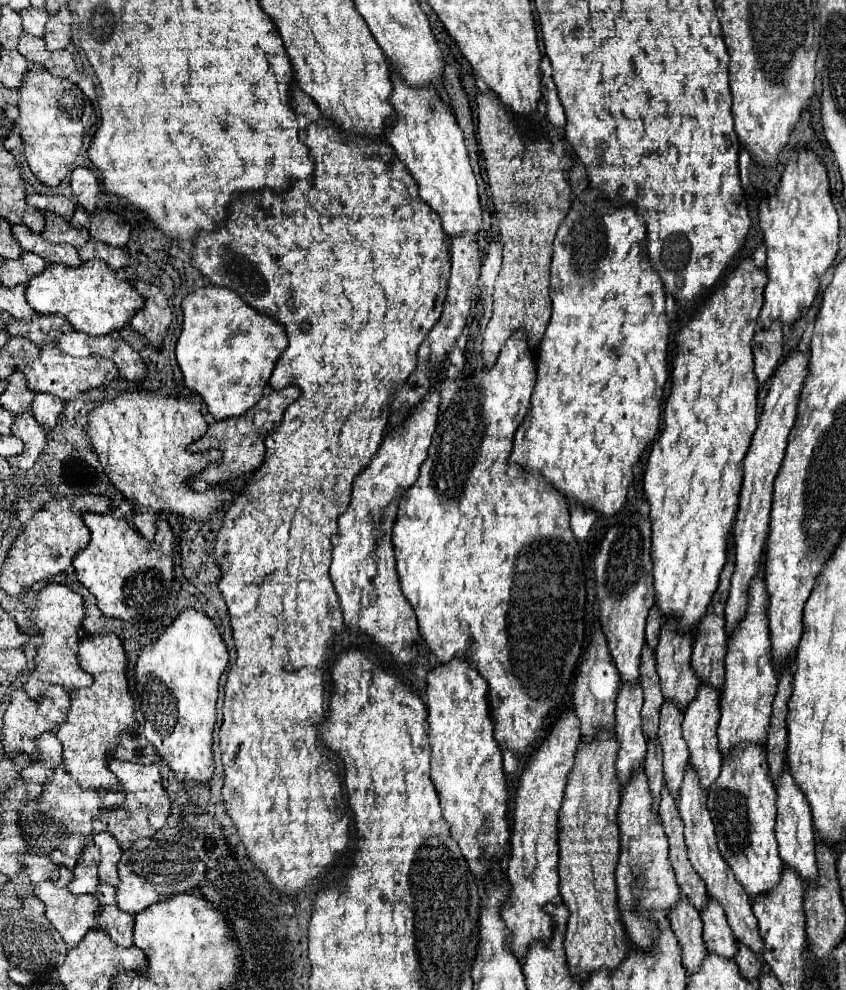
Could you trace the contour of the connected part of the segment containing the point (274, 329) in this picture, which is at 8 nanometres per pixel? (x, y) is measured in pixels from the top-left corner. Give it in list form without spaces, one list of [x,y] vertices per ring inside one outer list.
[[[214,285],[184,297],[182,311],[184,325],[176,359],[184,373],[184,385],[204,399],[216,421],[246,413],[264,395],[272,369],[288,347],[284,325],[254,311],[236,291]]]

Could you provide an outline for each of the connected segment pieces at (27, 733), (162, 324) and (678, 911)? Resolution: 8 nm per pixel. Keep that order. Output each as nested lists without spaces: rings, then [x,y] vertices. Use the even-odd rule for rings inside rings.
[[[52,687],[48,693],[44,693],[42,701],[32,701],[22,689],[16,689],[12,693],[10,705],[4,713],[4,741],[6,741],[6,755],[14,759],[18,753],[30,755],[30,759],[38,761],[38,749],[36,749],[36,739],[42,733],[56,733],[58,725],[64,721],[70,709],[70,693],[64,687]]]
[[[136,281],[134,287],[144,297],[146,303],[144,303],[144,309],[130,319],[130,327],[142,333],[154,347],[160,347],[172,323],[172,311],[170,311],[168,299],[156,285]]]
[[[680,893],[678,903],[668,913],[668,919],[672,923],[674,935],[682,947],[682,963],[688,973],[694,973],[700,969],[706,945],[702,941],[702,919],[700,913],[694,909],[694,905],[688,901],[684,893]]]

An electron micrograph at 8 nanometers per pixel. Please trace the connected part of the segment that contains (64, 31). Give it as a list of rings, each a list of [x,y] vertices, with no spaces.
[[[62,9],[60,13],[52,15],[44,33],[48,51],[66,49],[68,43],[72,43],[72,27],[74,27],[74,15],[68,9]]]

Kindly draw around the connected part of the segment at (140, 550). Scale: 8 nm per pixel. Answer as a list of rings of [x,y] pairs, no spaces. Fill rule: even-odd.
[[[84,513],[82,519],[90,529],[92,539],[74,559],[78,581],[96,597],[98,607],[106,617],[132,625],[156,625],[158,629],[152,631],[162,633],[162,629],[168,627],[176,615],[176,605],[172,603],[174,533],[168,521],[164,517],[158,519],[156,539],[150,543],[124,519],[114,519],[110,513]]]

